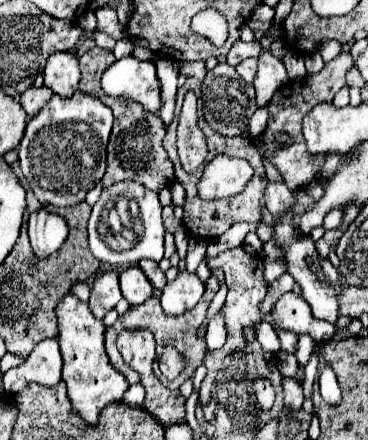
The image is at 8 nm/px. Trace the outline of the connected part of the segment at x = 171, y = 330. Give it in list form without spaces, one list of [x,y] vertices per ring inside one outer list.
[[[211,275],[211,277],[209,277],[209,281],[205,283],[205,293],[203,293],[201,301],[195,305],[195,309],[191,309],[191,311],[187,311],[187,313],[183,313],[183,315],[179,315],[179,317],[166,315],[165,311],[161,309],[161,305],[159,305],[159,299],[157,299],[155,295],[153,295],[151,299],[147,299],[147,301],[141,305],[141,327],[149,327],[149,329],[151,329],[151,333],[155,333],[155,341],[157,341],[157,351],[159,351],[159,355],[161,355],[161,351],[163,351],[167,345],[171,345],[171,347],[175,347],[177,351],[181,351],[181,355],[186,358],[187,366],[183,371],[181,371],[181,375],[179,375],[177,379],[167,381],[167,379],[163,377],[163,381],[165,381],[163,385],[165,385],[167,389],[179,389],[179,385],[183,383],[183,373],[187,371],[185,375],[189,377],[189,375],[193,375],[193,373],[195,373],[195,369],[203,364],[203,359],[208,348],[205,341],[197,339],[197,329],[199,329],[199,325],[201,325],[201,323],[203,323],[203,319],[205,319],[207,307],[209,307],[209,303],[211,303],[213,295],[217,293],[217,289],[219,289],[219,285],[217,285],[215,277]]]

